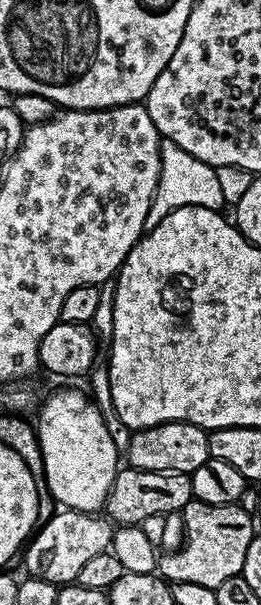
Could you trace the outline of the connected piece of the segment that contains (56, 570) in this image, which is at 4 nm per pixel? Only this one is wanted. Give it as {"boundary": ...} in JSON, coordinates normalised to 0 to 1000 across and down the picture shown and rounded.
{"boundary":[[[245,840],[207,848],[188,861],[130,878],[126,888],[100,898],[84,917],[88,929],[103,934],[100,947],[123,955],[215,965],[284,964],[295,945],[310,945],[310,937],[352,919],[387,919],[429,907],[429,864],[406,855],[379,855],[375,848]]]}

